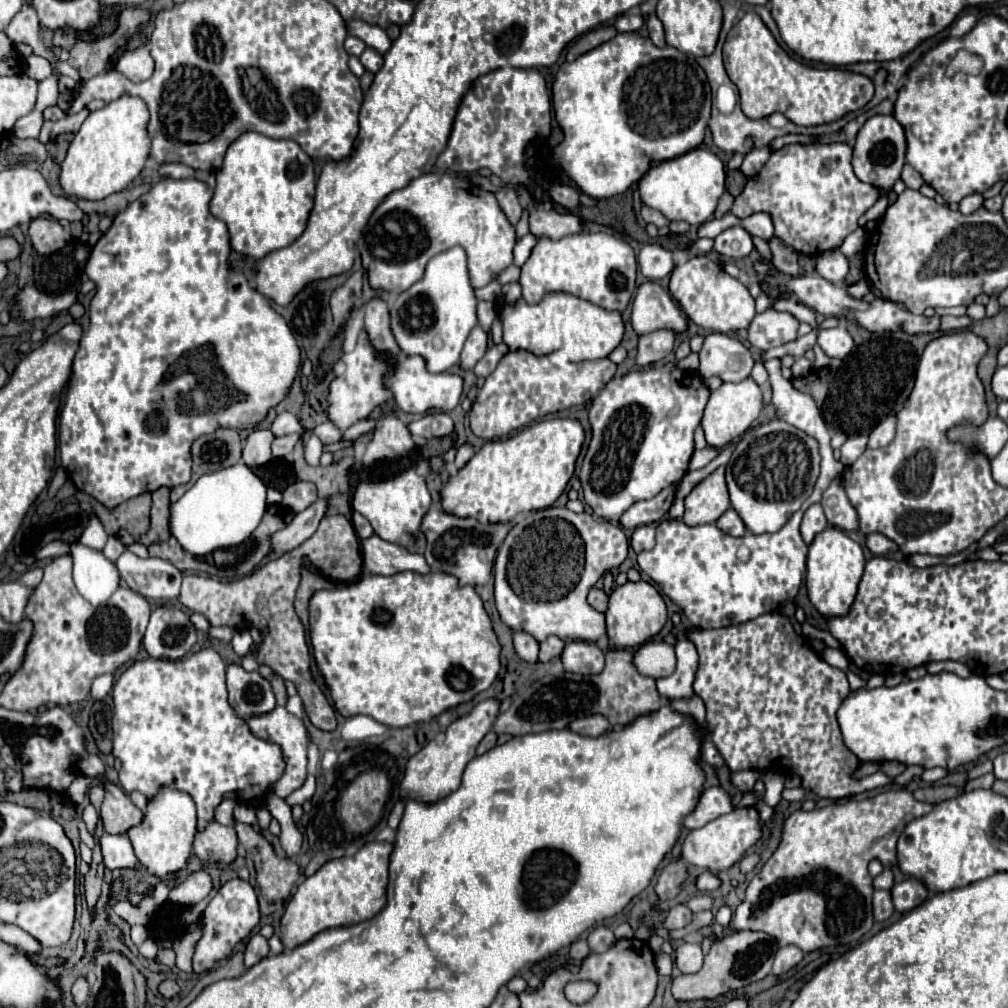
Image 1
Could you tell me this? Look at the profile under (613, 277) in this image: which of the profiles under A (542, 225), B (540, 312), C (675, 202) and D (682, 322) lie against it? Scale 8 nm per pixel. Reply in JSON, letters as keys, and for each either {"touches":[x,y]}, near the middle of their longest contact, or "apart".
{"A":{"touches":[560,237]},"B":{"touches":[572,295]},"C":"apart","D":{"touches":[633,295]}}

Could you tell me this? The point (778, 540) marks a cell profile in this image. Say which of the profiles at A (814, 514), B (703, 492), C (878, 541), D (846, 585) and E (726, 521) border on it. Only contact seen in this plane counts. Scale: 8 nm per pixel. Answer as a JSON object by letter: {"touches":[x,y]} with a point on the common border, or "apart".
{"A":{"touches":[800,530]},"B":{"touches":[695,525]},"C":"apart","D":{"touches":[806,563]},"E":{"touches":[728,533]}}

